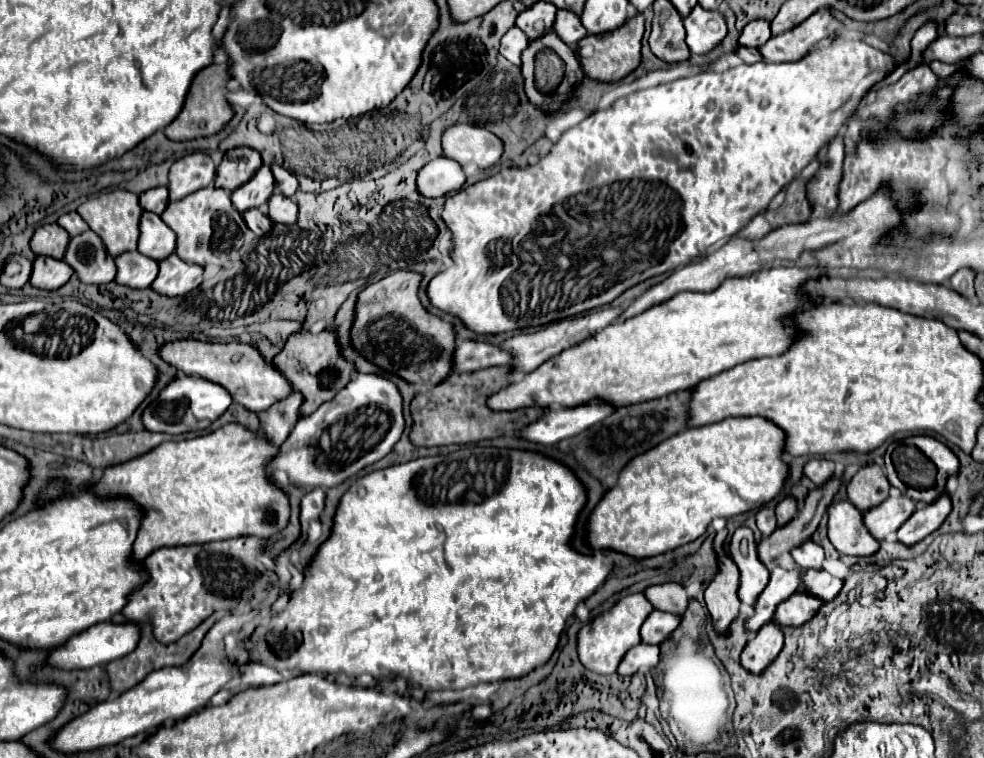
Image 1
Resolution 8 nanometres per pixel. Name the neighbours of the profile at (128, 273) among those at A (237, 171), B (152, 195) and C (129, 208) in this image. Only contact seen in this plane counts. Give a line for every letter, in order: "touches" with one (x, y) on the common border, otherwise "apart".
A: apart
B: apart
C: touches (125, 251)

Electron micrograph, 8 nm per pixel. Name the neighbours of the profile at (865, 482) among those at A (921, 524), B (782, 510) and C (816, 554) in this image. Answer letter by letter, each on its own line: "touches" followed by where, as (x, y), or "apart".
A: apart
B: apart
C: apart

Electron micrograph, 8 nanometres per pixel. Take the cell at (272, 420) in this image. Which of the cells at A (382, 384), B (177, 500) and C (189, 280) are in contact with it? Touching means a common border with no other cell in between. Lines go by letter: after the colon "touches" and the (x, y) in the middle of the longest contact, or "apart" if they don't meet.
A: touches (291, 432)
B: touches (268, 437)
C: apart

